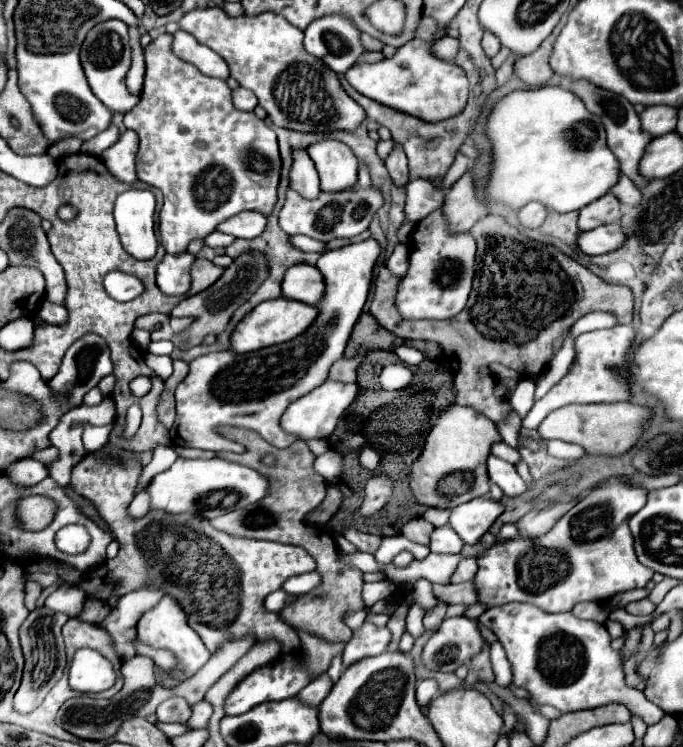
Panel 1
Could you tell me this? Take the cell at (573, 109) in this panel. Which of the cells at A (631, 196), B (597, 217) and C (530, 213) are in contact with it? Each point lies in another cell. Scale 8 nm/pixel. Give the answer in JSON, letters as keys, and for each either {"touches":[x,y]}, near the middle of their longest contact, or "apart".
{"A":{"touches":[616,183]},"B":{"touches":[593,201]},"C":{"touches":[534,200]}}

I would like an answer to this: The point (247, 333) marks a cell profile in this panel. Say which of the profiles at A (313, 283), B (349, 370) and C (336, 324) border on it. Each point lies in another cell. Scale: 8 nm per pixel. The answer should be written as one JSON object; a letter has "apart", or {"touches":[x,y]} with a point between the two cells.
{"A":{"touches":[298,301]},"B":"apart","C":{"touches":[278,343]}}

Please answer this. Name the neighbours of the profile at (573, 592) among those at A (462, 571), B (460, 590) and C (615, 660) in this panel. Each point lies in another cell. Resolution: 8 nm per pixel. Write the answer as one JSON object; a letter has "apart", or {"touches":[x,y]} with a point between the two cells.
{"A":{"touches":[476,570]},"B":{"touches":[476,590]},"C":{"touches":[530,603]}}

